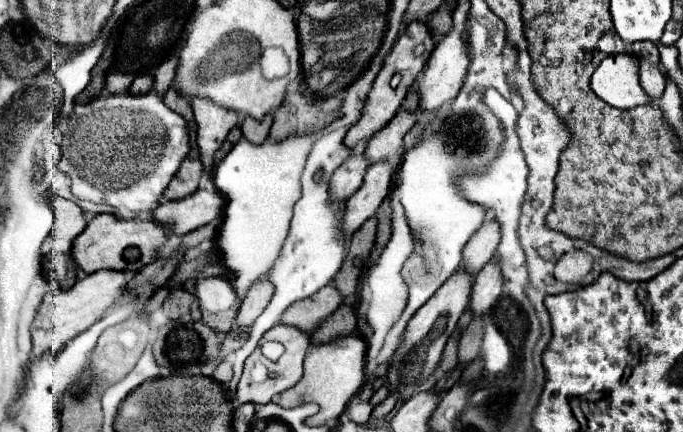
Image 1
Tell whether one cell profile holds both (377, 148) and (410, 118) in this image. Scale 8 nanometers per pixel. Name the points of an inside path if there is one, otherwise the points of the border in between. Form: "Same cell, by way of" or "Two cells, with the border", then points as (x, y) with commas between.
Same cell, by way of (393, 132)

